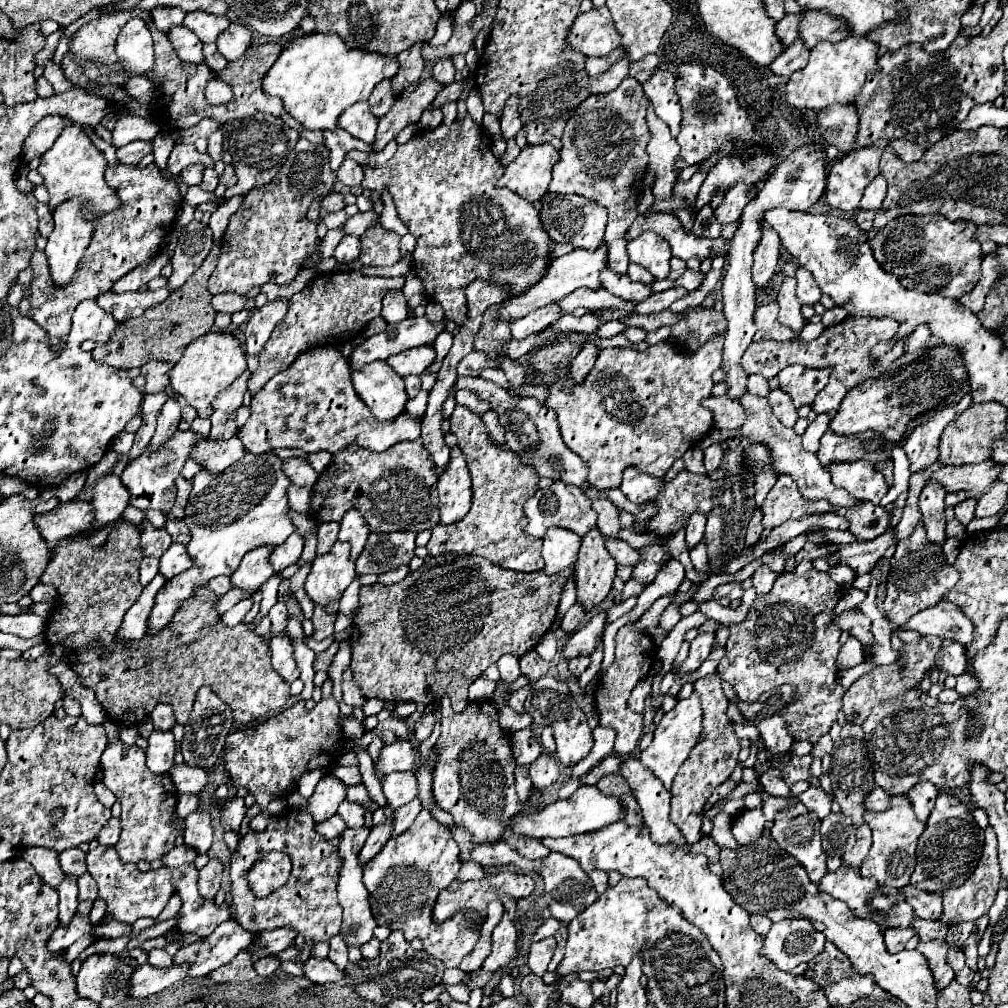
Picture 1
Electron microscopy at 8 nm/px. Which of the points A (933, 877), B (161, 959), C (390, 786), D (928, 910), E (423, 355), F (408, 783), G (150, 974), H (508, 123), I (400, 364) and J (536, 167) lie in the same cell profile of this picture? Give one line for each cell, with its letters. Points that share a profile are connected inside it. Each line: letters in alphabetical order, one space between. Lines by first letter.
A
B
C F
D
E I
G
H
J

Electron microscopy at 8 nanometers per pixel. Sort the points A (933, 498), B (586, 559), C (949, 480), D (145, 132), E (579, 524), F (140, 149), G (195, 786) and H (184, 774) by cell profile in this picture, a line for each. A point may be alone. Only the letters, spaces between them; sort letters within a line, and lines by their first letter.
A
B
C
D
E
F
G H

